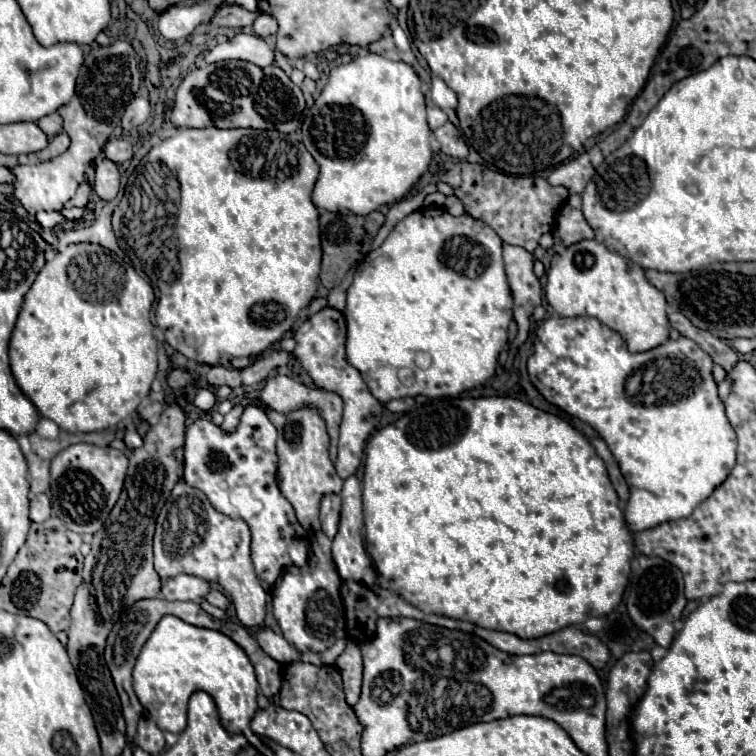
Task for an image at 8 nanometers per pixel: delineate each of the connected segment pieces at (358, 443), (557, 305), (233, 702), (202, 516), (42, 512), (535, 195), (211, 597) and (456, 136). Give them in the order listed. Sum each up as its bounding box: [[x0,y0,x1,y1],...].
[[294,308,382,478],[546,240,670,352],[134,616,258,734],[154,482,266,626],[30,494,50,522],[440,162,568,252],[206,590,230,610],[434,122,468,160]]

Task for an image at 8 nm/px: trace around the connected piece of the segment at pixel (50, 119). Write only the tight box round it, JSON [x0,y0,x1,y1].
[36,112,62,136]

